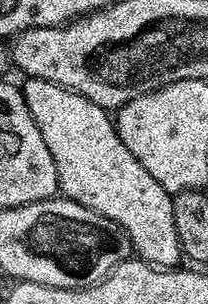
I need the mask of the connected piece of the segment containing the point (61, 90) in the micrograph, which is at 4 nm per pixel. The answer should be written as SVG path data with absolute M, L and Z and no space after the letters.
M25 78L23 84L25 86L20 87L20 92L55 160L60 193L71 201L78 202L80 206L88 206L97 214L102 214L104 218L115 220L129 233L136 257L152 262L154 266L176 267L180 263L177 261L182 261L183 255L179 236L175 232L173 195L165 191L163 184L159 184L159 180L155 180L155 176L151 176L151 172L147 172L147 168L143 168L143 164L130 152L127 144L123 144L110 111L87 100L87 96L54 82Z

